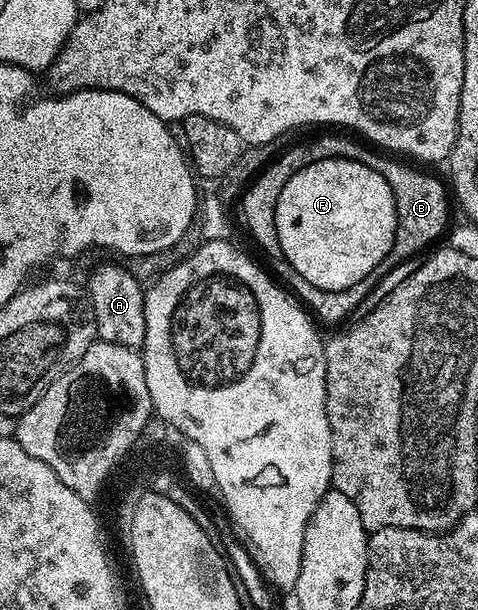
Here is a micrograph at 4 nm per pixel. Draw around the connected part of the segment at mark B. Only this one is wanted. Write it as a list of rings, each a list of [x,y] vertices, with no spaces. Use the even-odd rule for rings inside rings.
[[[340,134],[340,158],[345,160],[361,160],[364,164],[369,164],[374,170],[386,178],[390,190],[394,194],[394,206],[396,207],[396,233],[394,242],[386,254],[383,267],[396,268],[403,260],[408,260],[411,256],[416,256],[427,244],[435,245],[440,235],[442,237],[449,231],[448,224],[448,200],[450,204],[450,192],[436,176],[431,176],[428,171],[420,166],[413,166],[403,159],[392,154],[385,154],[380,150],[373,150],[367,143],[359,142],[355,144],[351,140],[353,137],[348,134]]]

